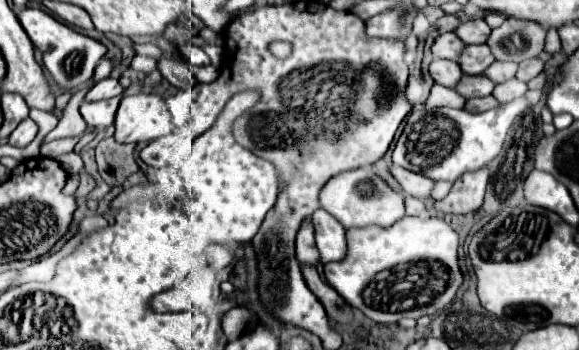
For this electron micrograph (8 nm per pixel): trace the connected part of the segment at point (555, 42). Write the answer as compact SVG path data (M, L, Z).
M550 28L548 30L548 36L546 36L546 52L550 54L556 54L562 50L562 42L558 38L558 30L556 28Z

